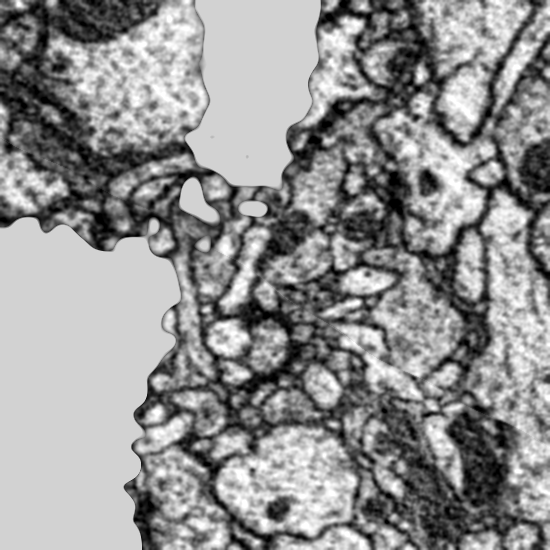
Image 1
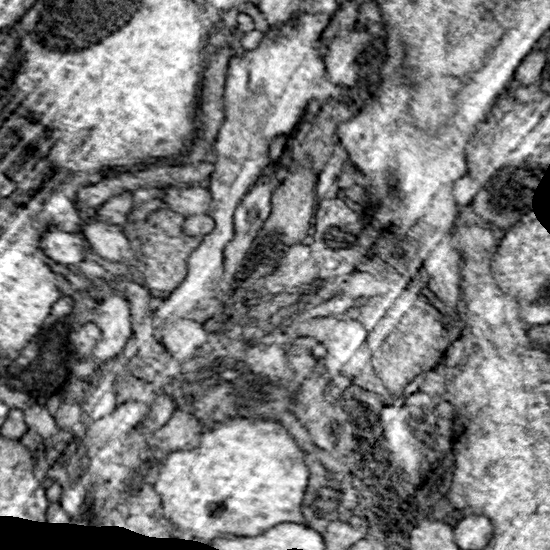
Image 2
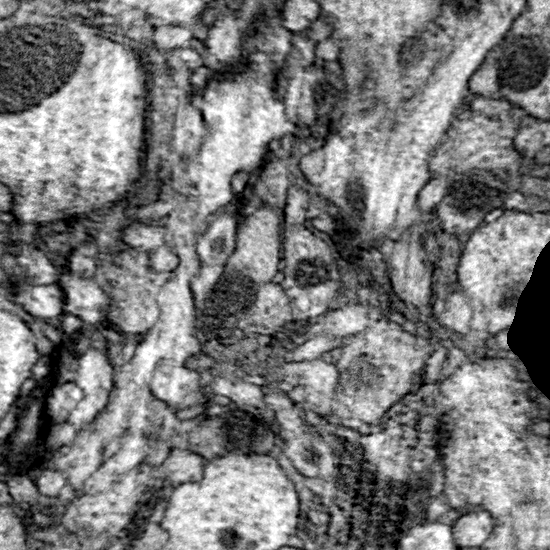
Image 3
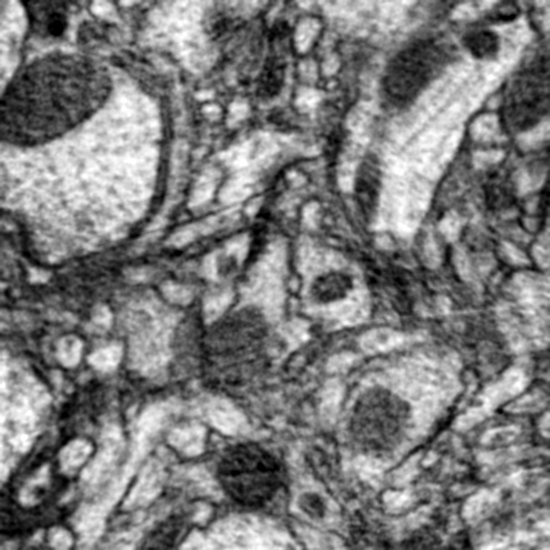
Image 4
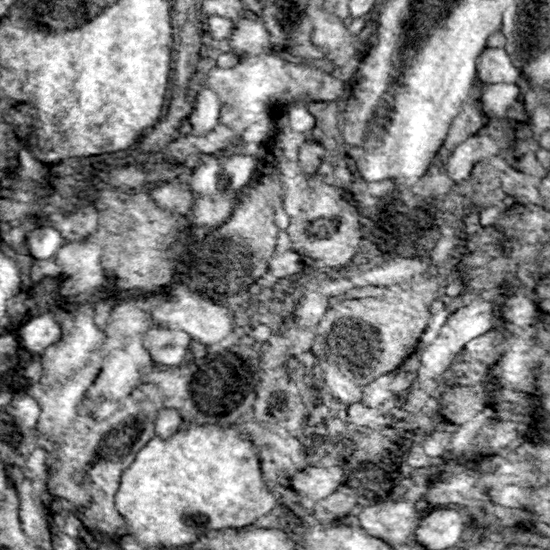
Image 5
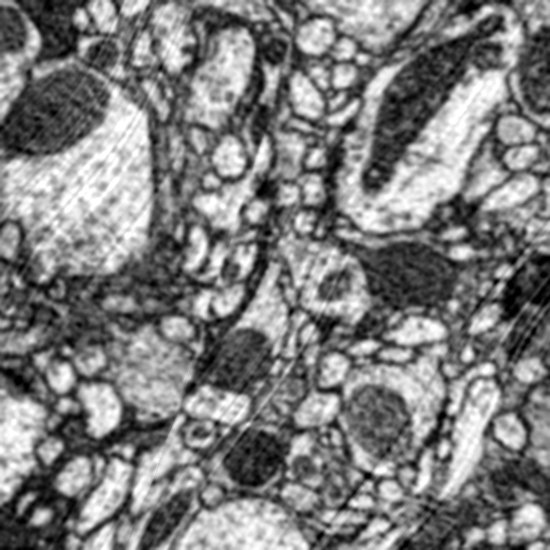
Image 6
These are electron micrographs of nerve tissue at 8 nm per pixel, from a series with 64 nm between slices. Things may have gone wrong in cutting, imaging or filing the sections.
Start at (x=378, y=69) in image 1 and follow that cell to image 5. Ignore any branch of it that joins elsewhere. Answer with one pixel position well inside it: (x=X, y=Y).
(x=331, y=34)

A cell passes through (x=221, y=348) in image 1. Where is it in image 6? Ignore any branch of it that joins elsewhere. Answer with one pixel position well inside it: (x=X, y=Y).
(x=201, y=434)

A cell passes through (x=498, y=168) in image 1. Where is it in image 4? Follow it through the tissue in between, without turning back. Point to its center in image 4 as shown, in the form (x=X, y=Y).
(x=452, y=223)

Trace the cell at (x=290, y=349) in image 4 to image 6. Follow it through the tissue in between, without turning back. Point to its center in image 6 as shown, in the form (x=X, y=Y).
(x=310, y=334)

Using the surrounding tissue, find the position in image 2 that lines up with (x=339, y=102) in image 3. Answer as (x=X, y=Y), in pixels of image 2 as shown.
(x=381, y=64)

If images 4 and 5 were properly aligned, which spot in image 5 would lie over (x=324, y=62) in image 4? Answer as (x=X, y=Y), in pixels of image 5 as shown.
(x=354, y=2)

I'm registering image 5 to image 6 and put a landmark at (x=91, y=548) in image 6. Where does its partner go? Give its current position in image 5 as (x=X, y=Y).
(x=55, y=406)

